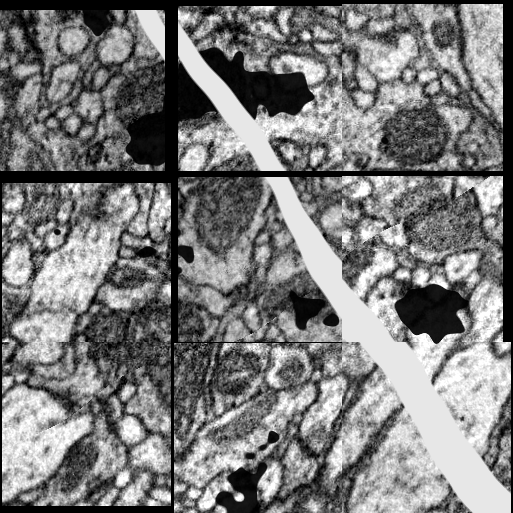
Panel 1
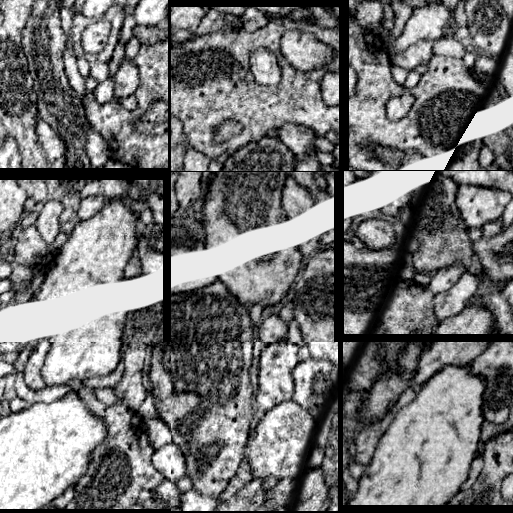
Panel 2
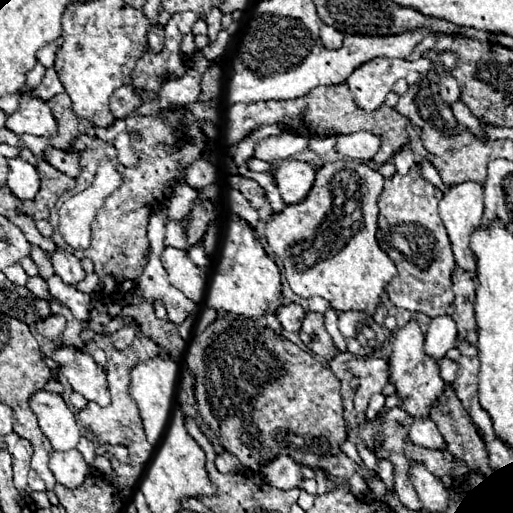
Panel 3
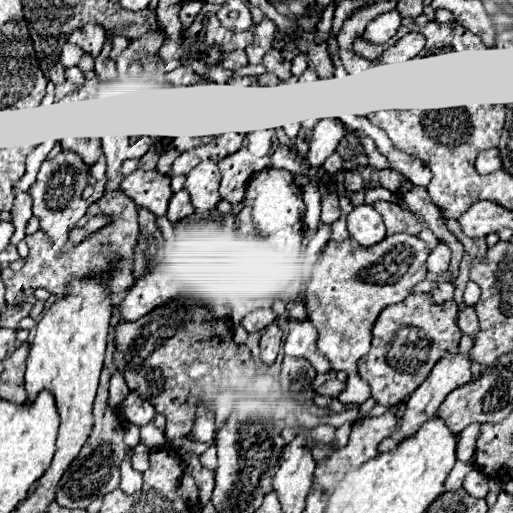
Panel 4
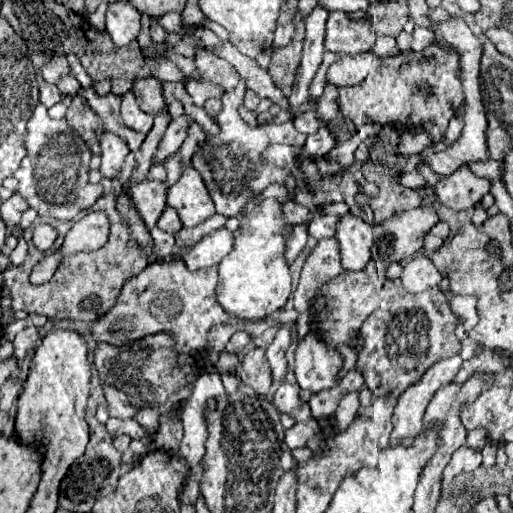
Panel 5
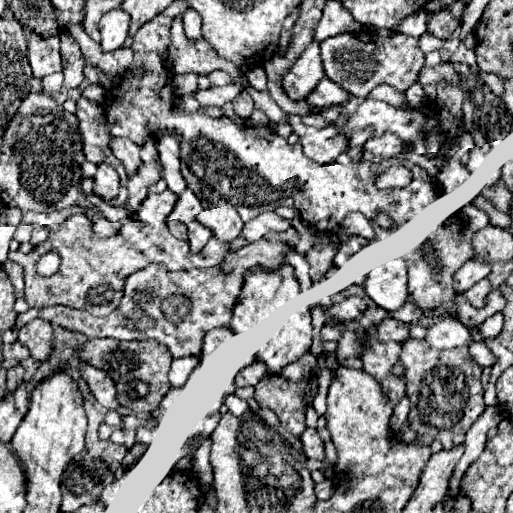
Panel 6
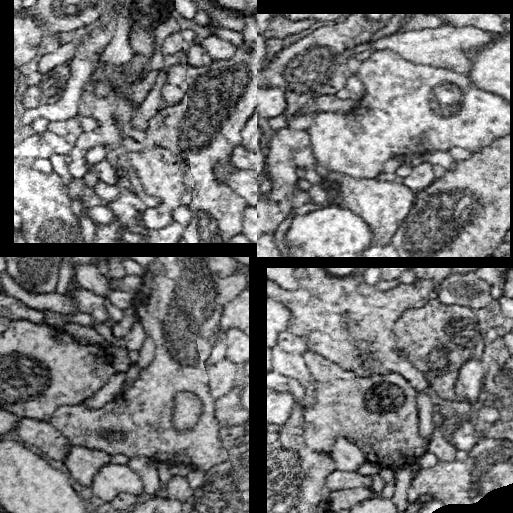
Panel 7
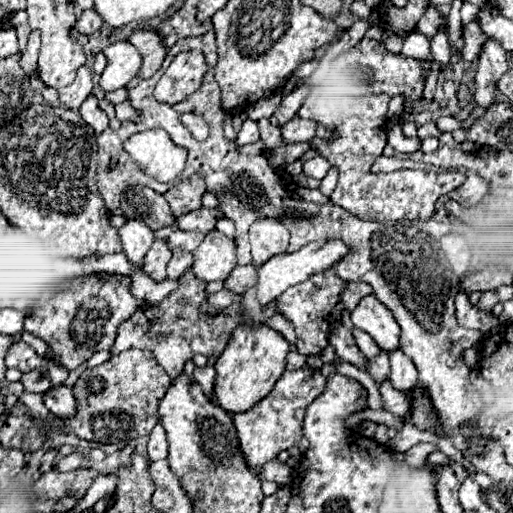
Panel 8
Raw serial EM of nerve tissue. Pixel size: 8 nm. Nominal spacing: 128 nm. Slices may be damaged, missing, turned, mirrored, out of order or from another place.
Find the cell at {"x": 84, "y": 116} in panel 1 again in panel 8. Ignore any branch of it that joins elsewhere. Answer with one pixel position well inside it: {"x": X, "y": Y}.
{"x": 137, "y": 238}

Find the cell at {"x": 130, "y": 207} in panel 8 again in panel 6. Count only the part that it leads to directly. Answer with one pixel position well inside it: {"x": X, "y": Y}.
{"x": 93, "y": 126}

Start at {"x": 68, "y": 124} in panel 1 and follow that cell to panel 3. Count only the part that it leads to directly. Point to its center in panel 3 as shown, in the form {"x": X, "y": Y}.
{"x": 80, "y": 303}

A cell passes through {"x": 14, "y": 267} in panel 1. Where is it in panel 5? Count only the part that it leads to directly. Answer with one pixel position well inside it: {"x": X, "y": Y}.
{"x": 65, "y": 171}

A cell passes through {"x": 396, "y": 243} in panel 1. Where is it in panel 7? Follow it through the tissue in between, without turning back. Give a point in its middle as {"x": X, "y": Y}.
{"x": 218, "y": 47}

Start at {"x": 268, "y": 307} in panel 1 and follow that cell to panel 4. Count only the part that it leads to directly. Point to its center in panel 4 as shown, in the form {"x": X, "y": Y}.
{"x": 350, "y": 285}

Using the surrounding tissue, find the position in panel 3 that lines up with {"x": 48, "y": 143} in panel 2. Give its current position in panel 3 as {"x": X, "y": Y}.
{"x": 40, "y": 344}

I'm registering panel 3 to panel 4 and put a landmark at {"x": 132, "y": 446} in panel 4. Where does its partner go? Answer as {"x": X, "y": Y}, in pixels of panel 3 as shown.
{"x": 289, "y": 502}

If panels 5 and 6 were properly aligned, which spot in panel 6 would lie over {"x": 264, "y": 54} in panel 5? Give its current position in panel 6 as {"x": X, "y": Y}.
{"x": 261, "y": 66}

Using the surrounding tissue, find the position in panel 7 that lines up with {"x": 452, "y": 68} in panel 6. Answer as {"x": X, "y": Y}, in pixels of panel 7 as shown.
{"x": 24, "y": 142}

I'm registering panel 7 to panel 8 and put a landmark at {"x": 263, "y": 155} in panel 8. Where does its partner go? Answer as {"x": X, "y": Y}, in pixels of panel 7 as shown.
{"x": 147, "y": 322}

